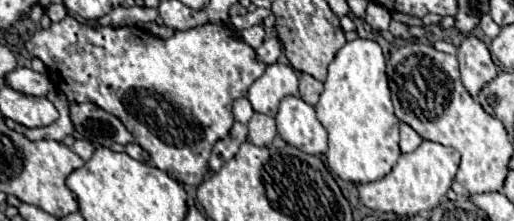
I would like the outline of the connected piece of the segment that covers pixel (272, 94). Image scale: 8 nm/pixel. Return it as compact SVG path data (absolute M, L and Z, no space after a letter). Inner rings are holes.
M275 62L275 64L269 64L263 76L251 84L247 98L255 112L275 116L281 98L289 94L297 96L299 92L297 86L299 86L299 80L297 80L295 70L287 64Z

